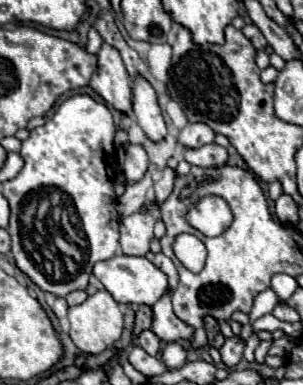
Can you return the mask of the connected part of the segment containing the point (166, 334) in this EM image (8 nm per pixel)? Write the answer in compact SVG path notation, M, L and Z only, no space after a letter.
M166 292L154 306L154 322L152 322L152 332L162 340L162 342L178 342L178 340L190 340L192 338L192 328L184 324L174 312L170 304L170 294Z

